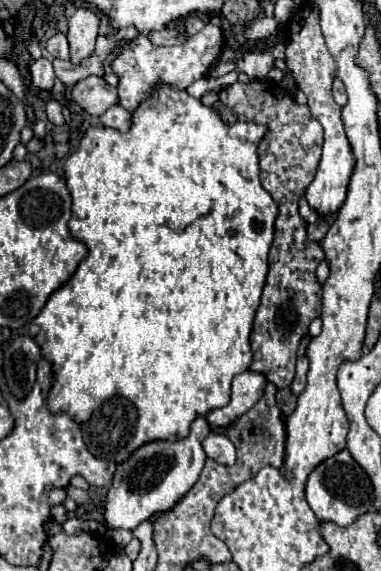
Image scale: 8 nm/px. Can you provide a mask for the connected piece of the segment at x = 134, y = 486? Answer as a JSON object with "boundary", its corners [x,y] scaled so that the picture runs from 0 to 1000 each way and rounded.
{"boundary":[[[522,729],[486,767],[470,771],[396,771],[365,781],[333,806],[307,813],[291,855],[276,872],[276,921],[286,928],[354,928],[370,914],[417,897],[444,897],[459,883],[517,848],[538,816],[538,792],[528,785],[533,767],[554,757],[543,736]]]}

